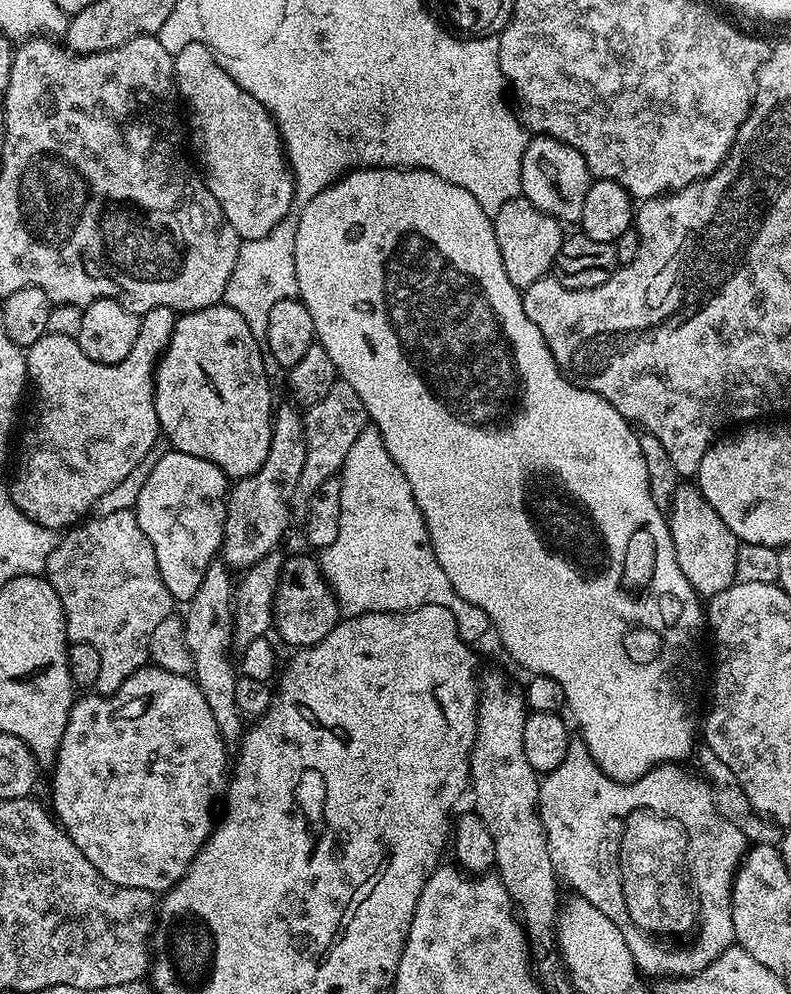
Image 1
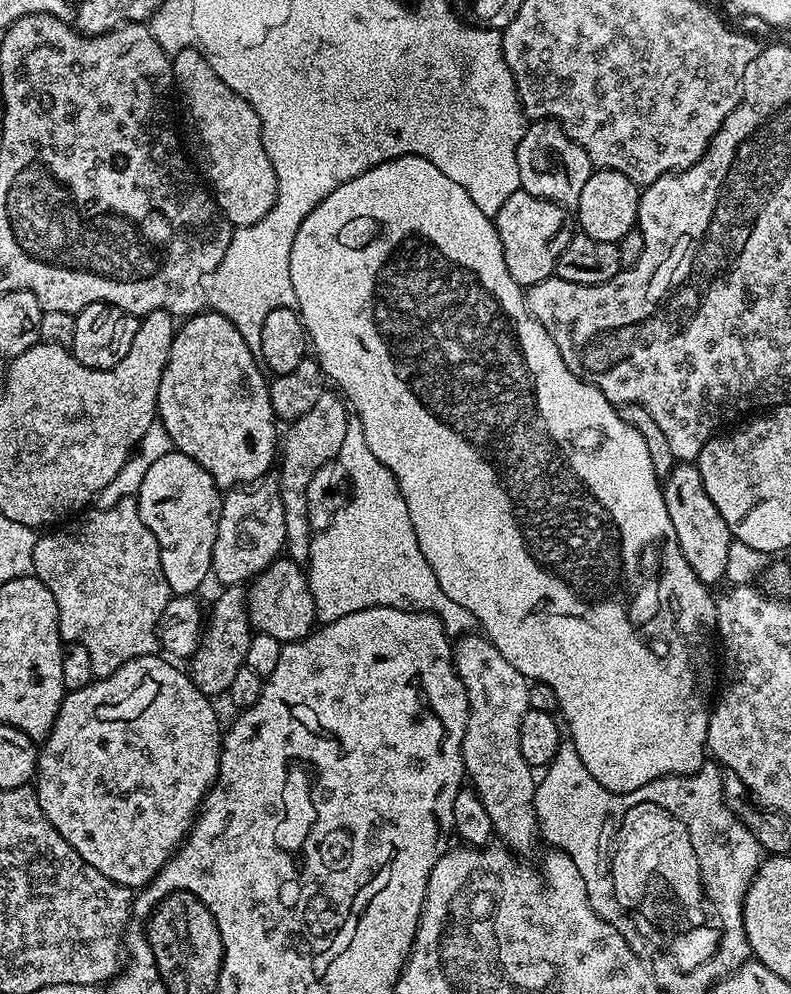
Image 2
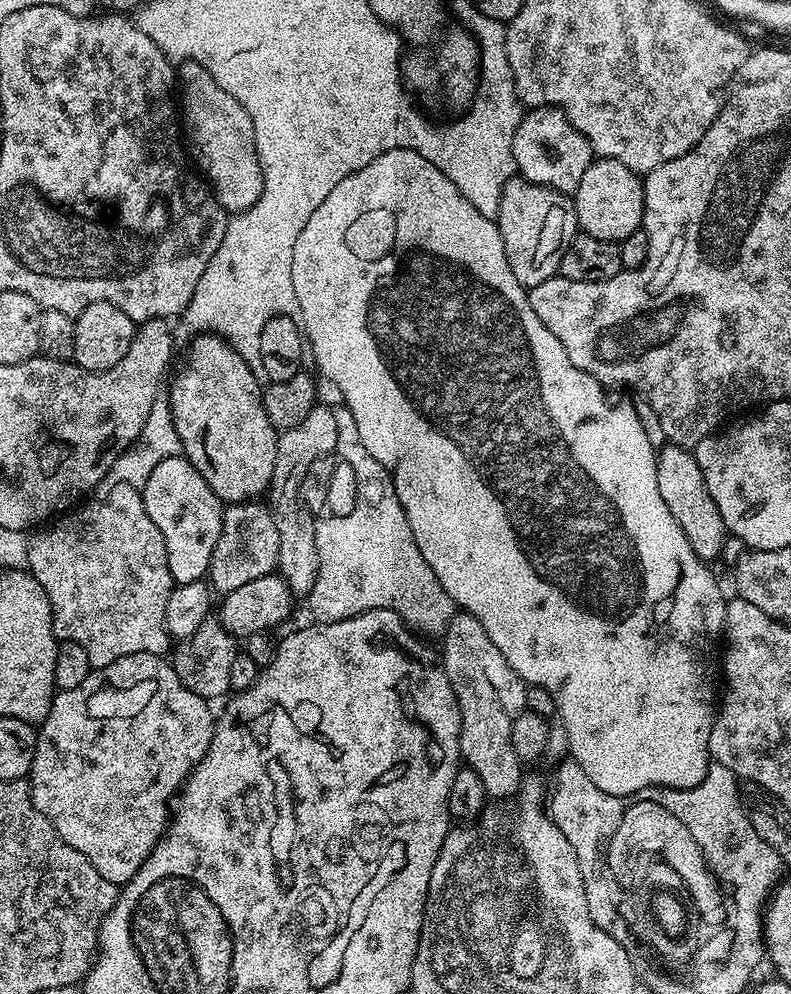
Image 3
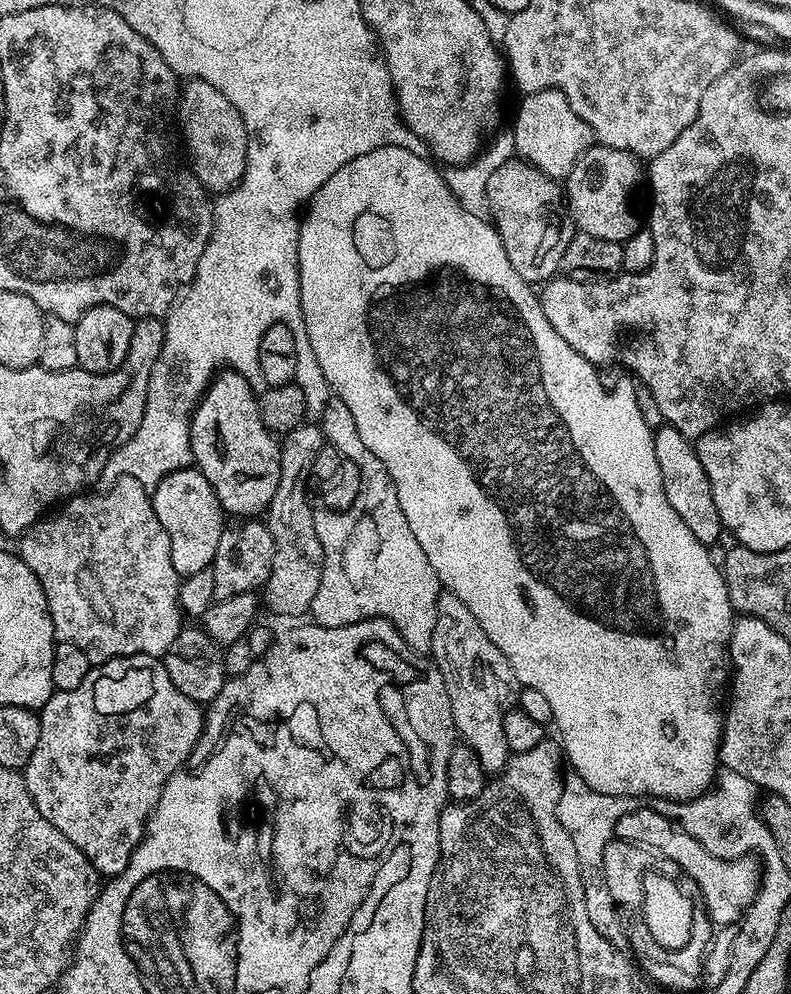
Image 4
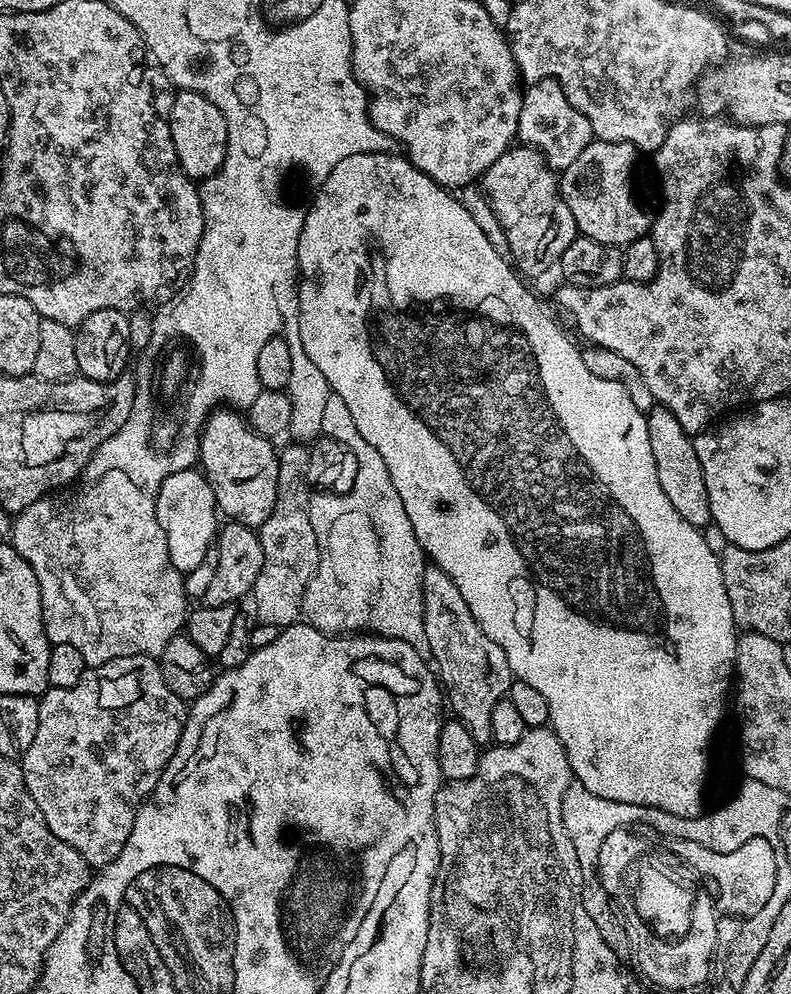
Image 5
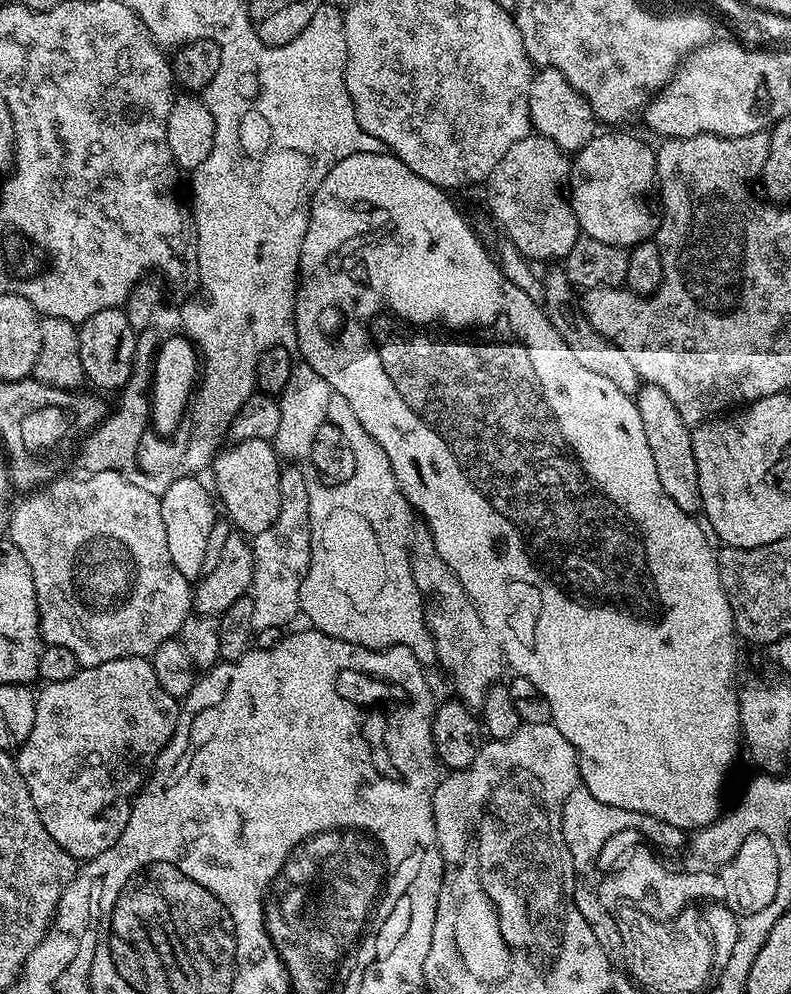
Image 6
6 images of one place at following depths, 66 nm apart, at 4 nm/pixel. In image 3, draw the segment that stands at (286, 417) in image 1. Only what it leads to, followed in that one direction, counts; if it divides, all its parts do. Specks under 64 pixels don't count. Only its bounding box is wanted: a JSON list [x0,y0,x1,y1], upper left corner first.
[207,502,278,594]

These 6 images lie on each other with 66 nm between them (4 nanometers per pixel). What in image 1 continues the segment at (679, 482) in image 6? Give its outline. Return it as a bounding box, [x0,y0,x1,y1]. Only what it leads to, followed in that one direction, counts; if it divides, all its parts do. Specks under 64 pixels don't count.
[666,482,740,598]

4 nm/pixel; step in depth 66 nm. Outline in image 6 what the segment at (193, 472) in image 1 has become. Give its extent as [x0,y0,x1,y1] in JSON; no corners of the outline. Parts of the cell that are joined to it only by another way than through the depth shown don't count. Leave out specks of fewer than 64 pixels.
[160,475,218,582]

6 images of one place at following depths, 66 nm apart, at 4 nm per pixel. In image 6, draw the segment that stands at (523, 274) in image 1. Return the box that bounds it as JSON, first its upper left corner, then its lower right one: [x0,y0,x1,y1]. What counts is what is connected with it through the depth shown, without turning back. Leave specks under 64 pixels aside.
[487,134,582,262]

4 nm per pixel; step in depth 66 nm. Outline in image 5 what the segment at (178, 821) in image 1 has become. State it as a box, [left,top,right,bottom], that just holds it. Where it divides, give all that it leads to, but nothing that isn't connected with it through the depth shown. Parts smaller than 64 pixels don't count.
[18,656,188,870]

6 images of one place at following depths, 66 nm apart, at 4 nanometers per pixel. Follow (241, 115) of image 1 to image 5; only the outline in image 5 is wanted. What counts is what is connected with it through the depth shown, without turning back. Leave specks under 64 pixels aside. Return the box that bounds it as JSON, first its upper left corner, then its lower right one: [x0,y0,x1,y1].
[170,90,228,182]

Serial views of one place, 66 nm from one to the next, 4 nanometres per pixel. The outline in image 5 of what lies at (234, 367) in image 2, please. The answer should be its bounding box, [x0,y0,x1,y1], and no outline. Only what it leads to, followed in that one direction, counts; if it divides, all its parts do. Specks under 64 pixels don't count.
[198,410,280,530]

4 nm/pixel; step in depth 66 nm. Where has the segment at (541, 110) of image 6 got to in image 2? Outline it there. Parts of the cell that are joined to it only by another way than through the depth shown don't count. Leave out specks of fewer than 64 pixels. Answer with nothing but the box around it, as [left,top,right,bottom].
[516,120,594,210]

